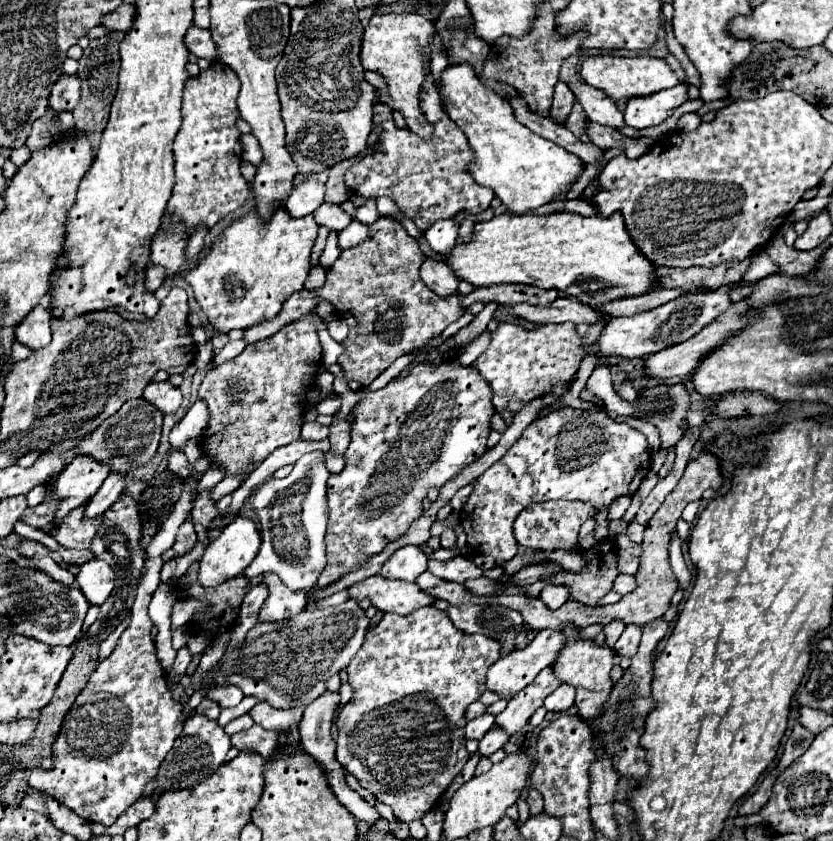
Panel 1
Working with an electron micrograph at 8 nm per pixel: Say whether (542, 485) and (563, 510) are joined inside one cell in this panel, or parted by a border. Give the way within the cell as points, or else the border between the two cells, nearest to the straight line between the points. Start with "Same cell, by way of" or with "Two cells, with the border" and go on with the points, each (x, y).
Two cells, with the border (519, 550), (517, 539), (514, 535), (514, 523), (517, 516), (533, 504), (546, 503), (546, 501), (580, 500), (592, 504), (593, 508), (597, 511)

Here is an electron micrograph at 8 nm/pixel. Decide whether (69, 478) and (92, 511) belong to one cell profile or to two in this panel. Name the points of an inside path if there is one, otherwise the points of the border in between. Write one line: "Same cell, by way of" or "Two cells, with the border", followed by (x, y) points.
Two cells, with the border (87, 503), (99, 491), (99, 488), (101, 488), (103, 482), (107, 479), (108, 473), (111, 473), (112, 471)

